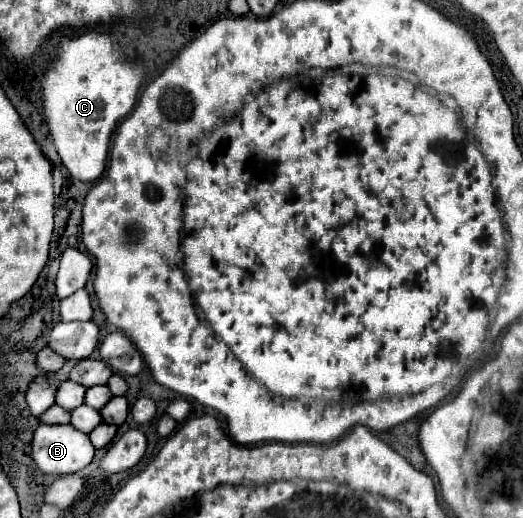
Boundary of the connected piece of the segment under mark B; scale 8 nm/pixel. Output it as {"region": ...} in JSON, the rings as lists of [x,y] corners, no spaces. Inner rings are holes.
{"region":[[[39,425],[31,441],[31,457],[47,475],[71,475],[85,469],[95,447],[89,435],[71,425]]]}

